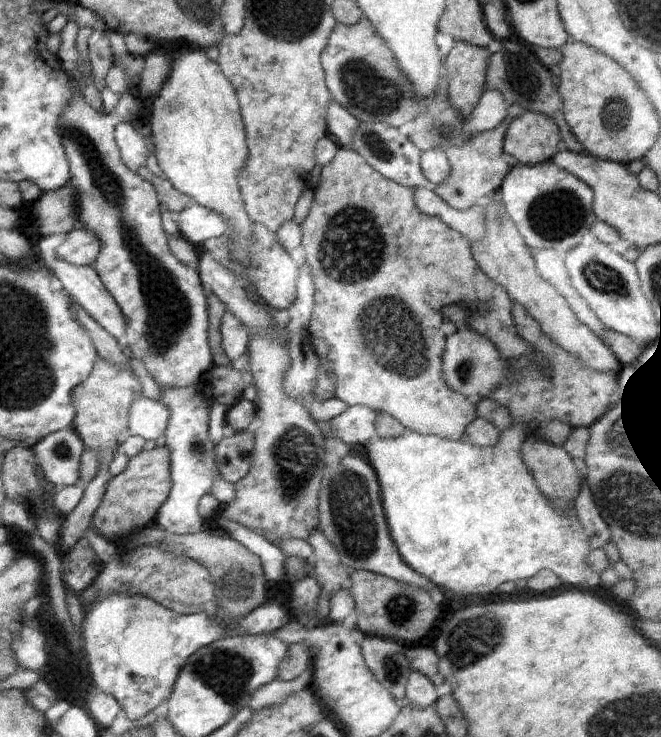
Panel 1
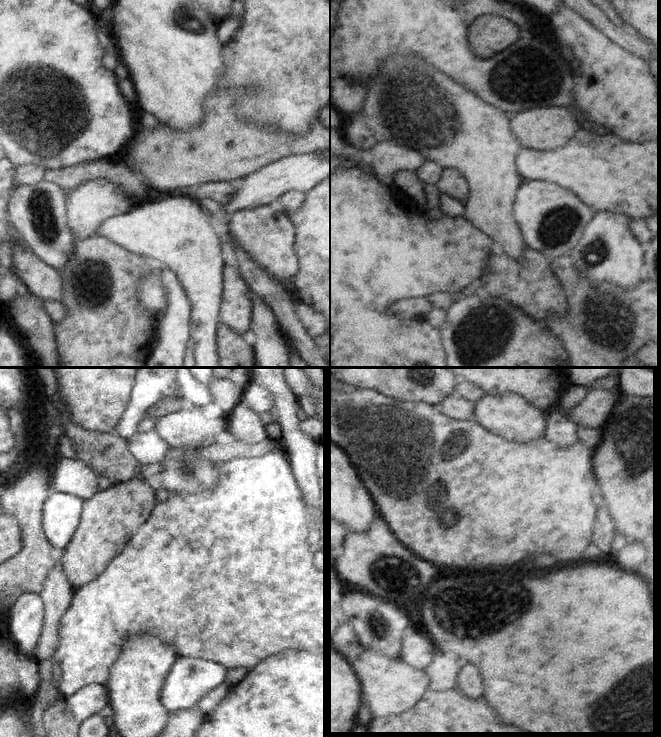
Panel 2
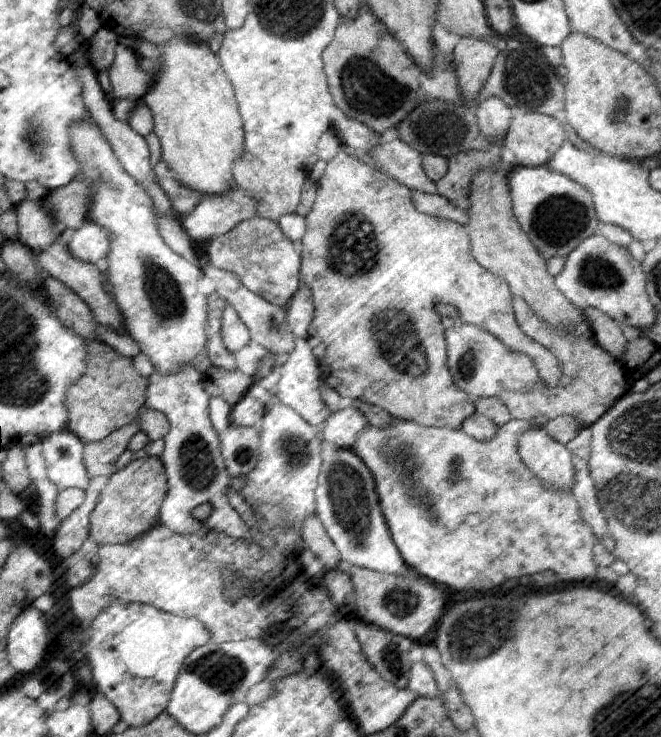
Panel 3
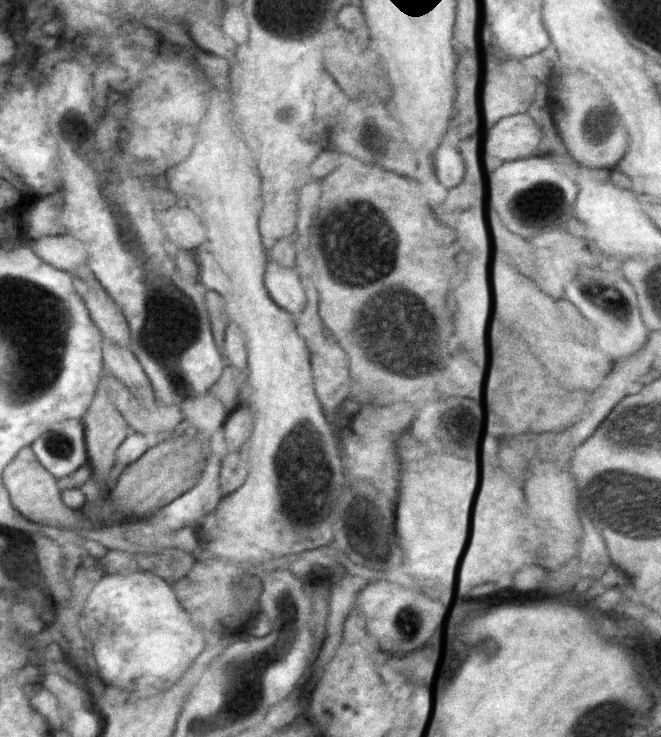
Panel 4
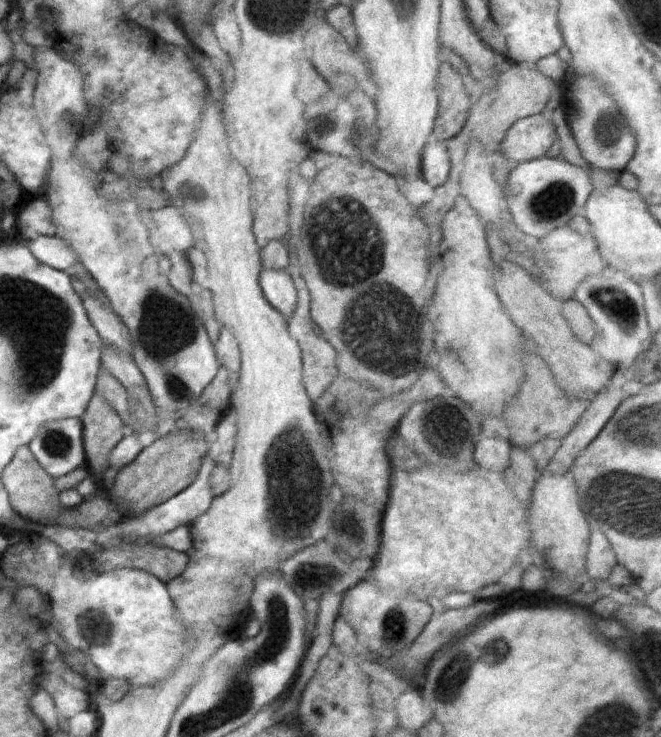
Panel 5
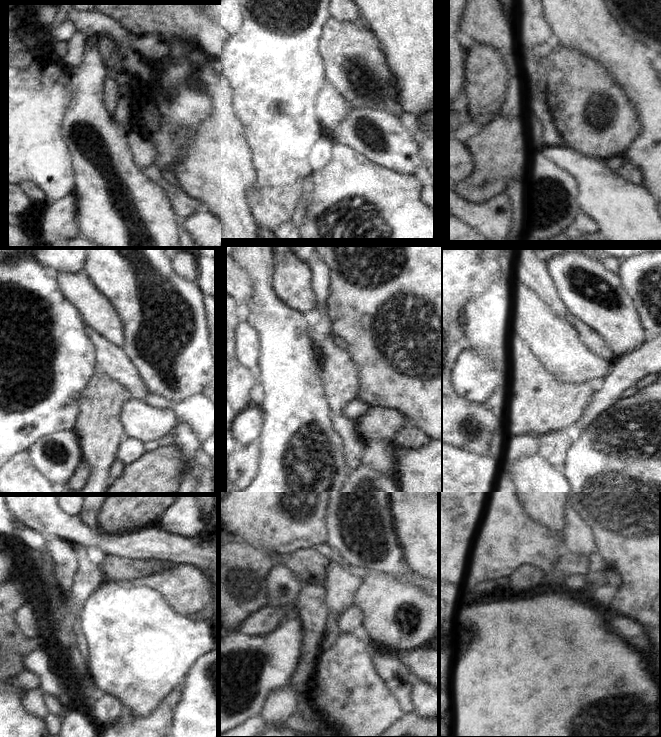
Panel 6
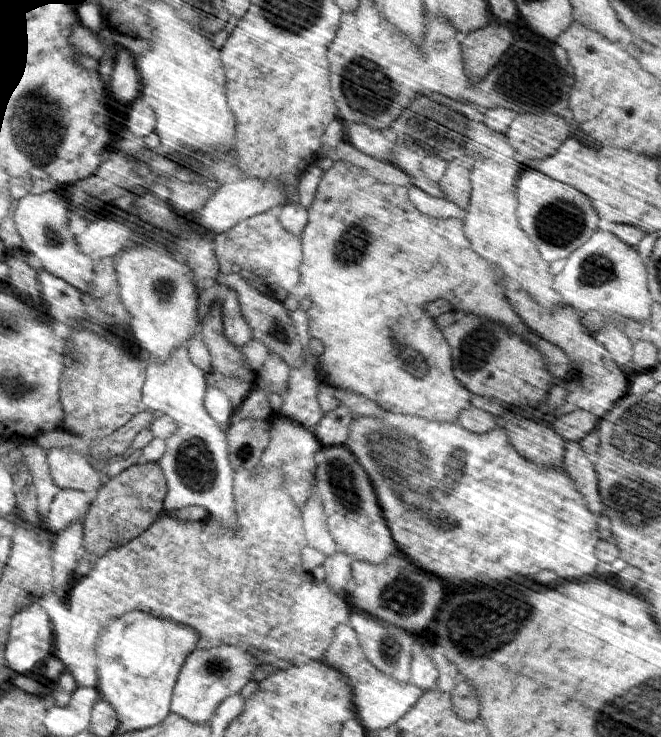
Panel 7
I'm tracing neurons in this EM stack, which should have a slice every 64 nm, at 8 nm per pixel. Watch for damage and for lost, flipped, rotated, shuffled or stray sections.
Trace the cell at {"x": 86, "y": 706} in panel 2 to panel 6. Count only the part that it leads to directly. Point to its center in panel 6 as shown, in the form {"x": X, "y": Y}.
{"x": 78, "y": 733}

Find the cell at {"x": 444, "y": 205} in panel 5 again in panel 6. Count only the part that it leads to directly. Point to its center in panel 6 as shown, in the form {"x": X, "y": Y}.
{"x": 503, "y": 144}

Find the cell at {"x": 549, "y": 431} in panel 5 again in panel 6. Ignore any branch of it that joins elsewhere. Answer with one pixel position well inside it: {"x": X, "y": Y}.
{"x": 525, "y": 400}

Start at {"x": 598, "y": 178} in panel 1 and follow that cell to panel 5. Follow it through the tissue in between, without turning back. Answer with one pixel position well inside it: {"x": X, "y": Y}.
{"x": 629, "y": 240}

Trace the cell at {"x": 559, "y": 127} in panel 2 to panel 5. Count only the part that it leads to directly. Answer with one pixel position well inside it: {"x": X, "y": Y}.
{"x": 531, "y": 137}

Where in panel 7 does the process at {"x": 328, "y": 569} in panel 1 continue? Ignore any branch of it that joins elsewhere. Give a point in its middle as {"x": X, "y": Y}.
{"x": 315, "y": 522}

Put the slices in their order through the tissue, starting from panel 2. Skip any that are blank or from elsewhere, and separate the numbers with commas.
2, 7, 3, 1, 6, 4, 5

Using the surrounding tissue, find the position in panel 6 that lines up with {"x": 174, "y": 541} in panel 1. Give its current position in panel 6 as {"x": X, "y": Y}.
{"x": 176, "y": 547}

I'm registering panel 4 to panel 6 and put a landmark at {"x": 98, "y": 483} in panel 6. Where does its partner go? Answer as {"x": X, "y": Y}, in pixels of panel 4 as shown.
{"x": 103, "y": 479}

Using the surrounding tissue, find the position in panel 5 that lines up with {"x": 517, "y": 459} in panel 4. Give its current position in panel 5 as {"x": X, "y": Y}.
{"x": 526, "y": 460}

